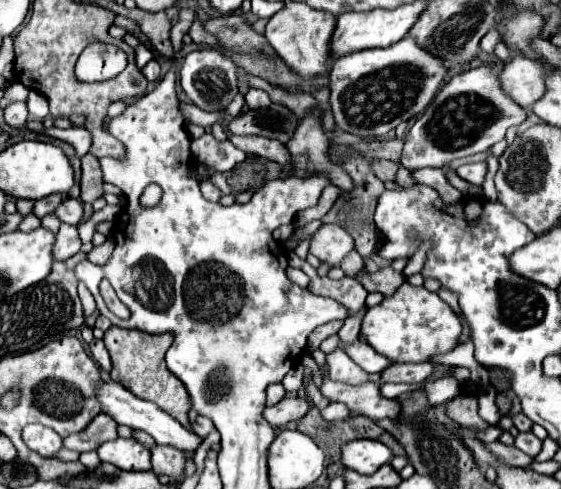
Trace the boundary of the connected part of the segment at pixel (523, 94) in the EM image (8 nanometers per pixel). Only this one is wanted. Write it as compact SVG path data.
M516 56L504 66L500 74L502 90L506 90L506 94L510 94L514 102L518 102L518 106L530 108L544 94L542 74L542 66L528 58Z

